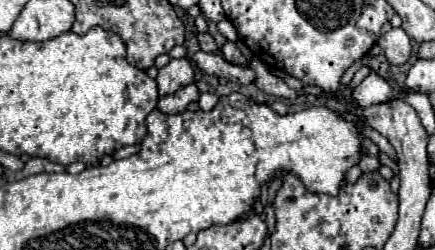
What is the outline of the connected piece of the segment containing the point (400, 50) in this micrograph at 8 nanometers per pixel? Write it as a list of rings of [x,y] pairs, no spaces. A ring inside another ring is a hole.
[[[391,28],[387,34],[379,38],[379,48],[383,50],[389,66],[401,66],[411,56],[411,38],[403,28]]]

